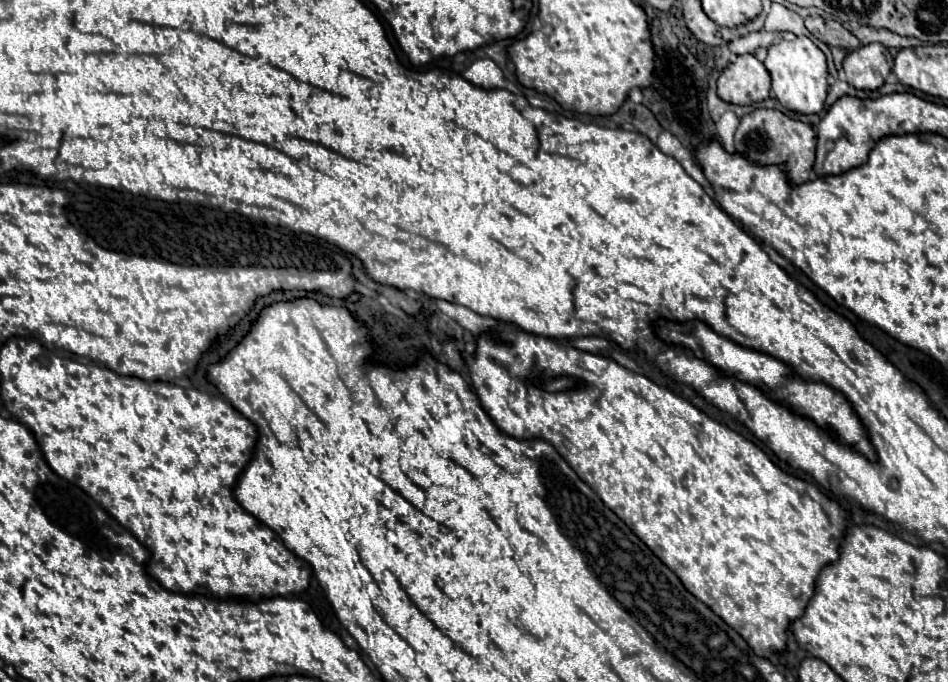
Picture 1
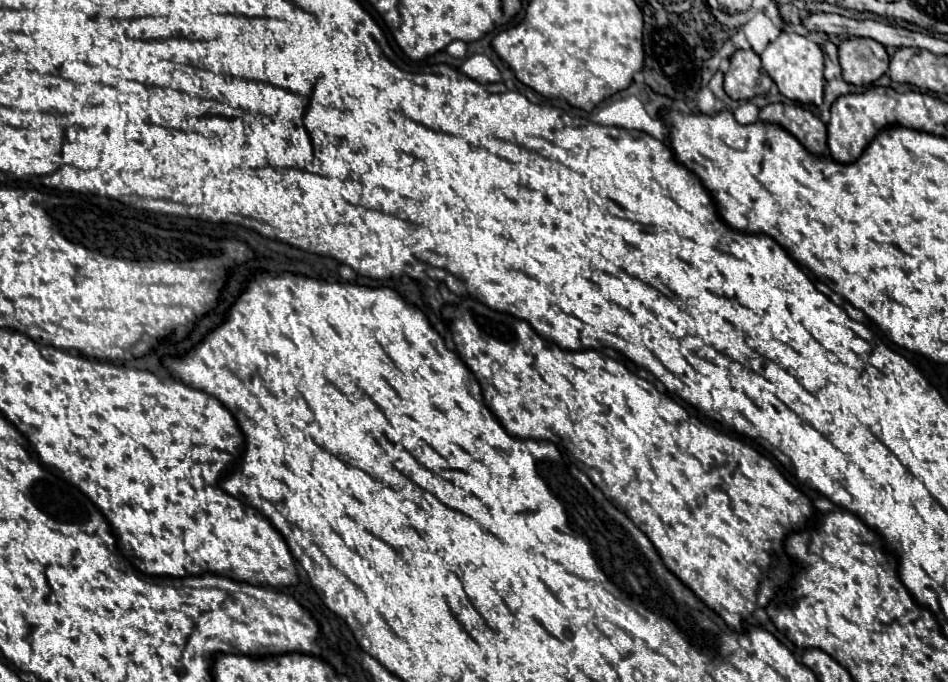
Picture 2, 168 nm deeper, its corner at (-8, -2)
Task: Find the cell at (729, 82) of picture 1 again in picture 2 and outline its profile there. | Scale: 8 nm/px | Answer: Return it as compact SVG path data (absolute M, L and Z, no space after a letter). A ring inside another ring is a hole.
M735 51L731 67L725 73L725 93L731 99L749 101L757 95L769 93L773 81L761 67L761 59L755 51Z

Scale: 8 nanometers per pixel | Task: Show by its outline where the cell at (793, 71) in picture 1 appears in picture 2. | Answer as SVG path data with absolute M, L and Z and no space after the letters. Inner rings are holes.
M781 33L773 43L767 45L767 49L761 53L763 69L769 73L769 77L775 81L779 91L801 105L823 105L823 89L825 89L825 53L817 43L813 43L809 37L803 35L789 35Z

